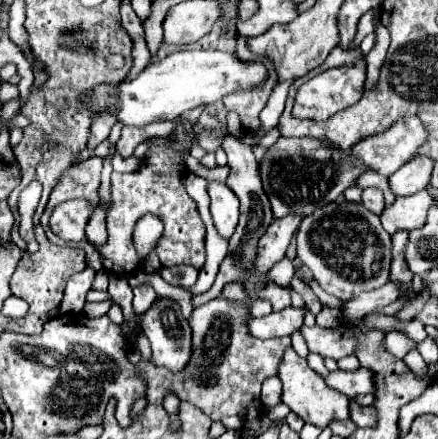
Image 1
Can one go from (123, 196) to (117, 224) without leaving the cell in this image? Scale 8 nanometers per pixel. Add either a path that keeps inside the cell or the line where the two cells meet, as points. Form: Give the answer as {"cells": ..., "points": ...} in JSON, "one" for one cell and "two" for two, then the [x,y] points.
{"cells":"one","points":[[125,209]]}

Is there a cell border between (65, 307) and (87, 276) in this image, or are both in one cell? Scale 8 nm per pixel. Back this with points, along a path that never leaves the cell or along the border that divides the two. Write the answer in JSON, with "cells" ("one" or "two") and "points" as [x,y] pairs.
{"cells":"one","points":[[76,289]]}

